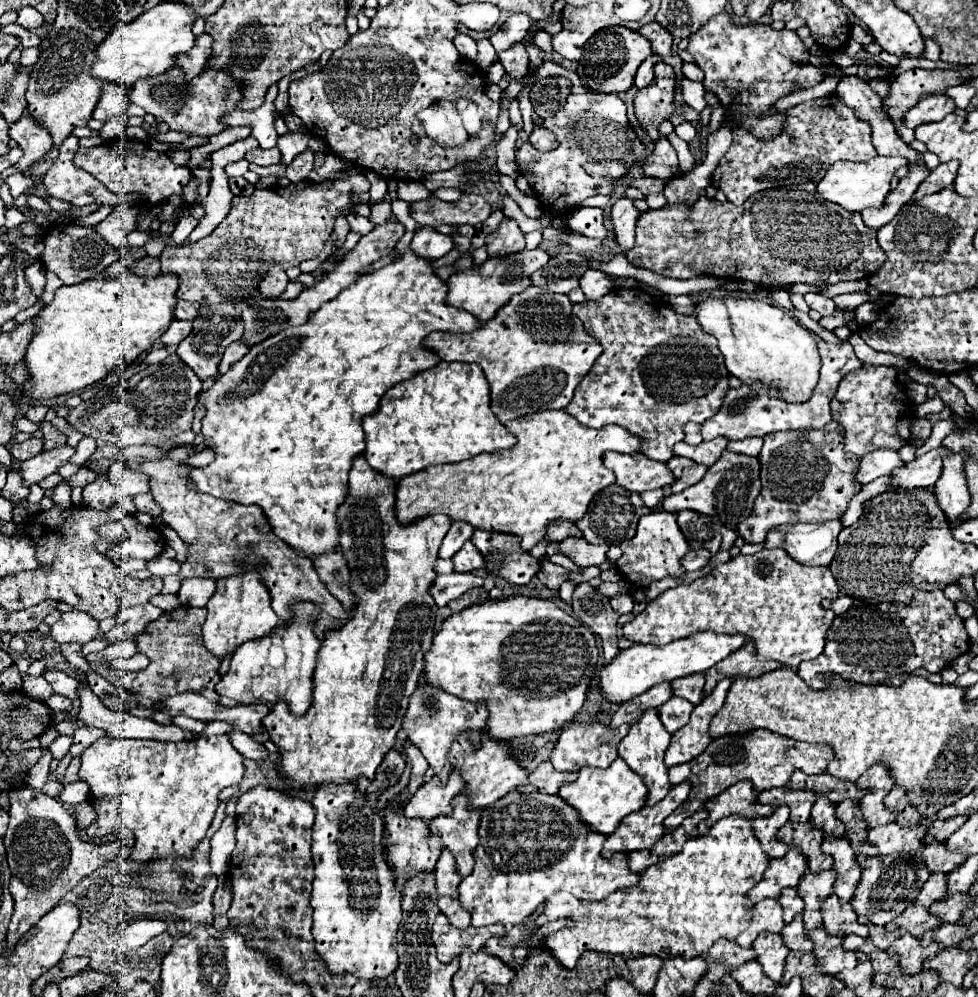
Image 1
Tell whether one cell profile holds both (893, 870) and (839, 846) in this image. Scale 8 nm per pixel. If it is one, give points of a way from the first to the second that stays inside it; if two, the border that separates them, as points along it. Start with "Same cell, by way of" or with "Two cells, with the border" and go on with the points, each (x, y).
Two cells, with the border (850, 902), (861, 882), (862, 869), (858, 862), (859, 857)

